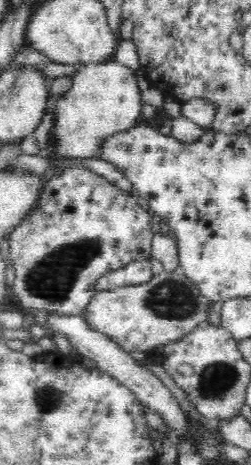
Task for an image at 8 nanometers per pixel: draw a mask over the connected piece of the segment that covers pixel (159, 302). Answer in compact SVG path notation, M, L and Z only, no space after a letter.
M181 270L161 272L143 283L97 293L88 303L85 316L90 327L106 335L126 352L151 351L157 346L173 343L206 323L207 307L215 301L199 292Z

